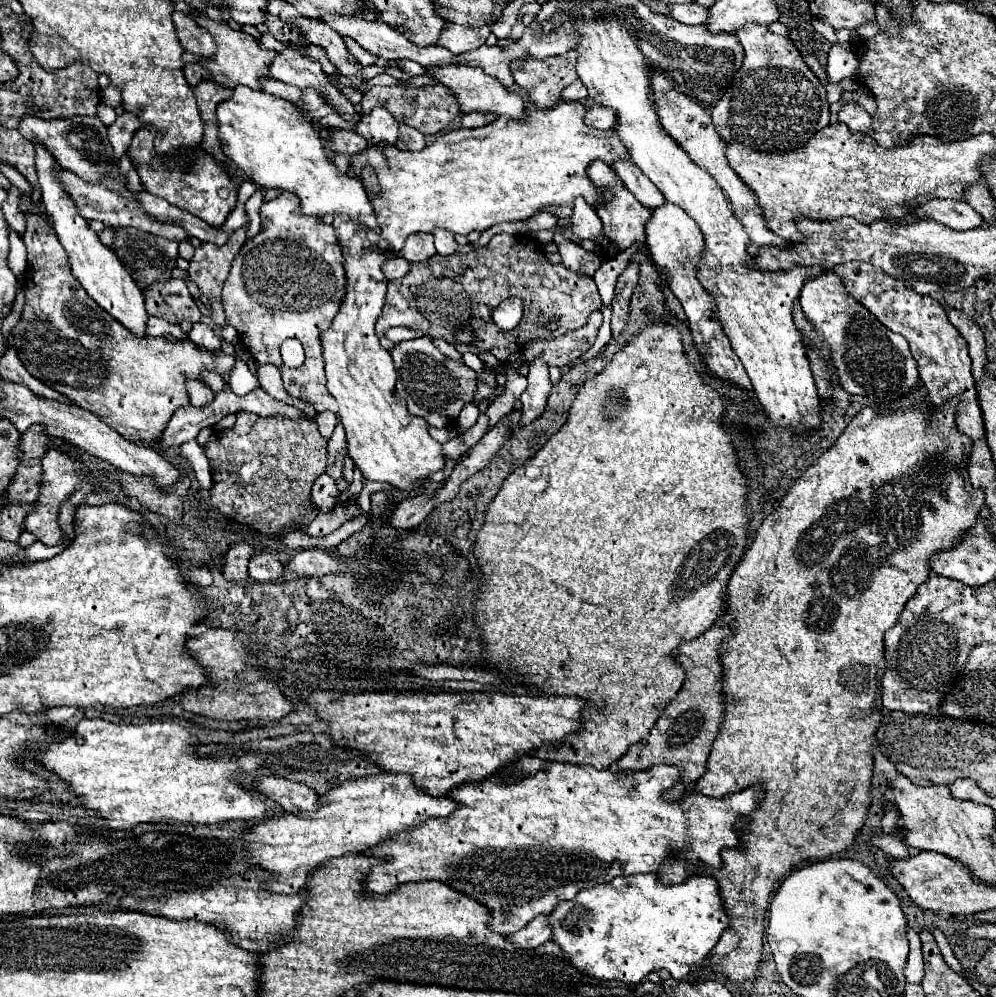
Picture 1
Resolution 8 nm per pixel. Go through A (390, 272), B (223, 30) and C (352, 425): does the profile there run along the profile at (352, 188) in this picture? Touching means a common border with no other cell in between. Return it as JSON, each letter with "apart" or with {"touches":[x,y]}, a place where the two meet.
{"A":"apart","B":{"touches":[247,87]},"C":{"touches":[349,219]}}

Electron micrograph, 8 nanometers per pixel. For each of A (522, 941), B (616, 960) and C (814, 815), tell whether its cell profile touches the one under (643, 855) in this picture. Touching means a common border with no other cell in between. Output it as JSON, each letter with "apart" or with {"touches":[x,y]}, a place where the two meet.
{"A":{"touches":[527,924]},"B":{"touches":[599,884]},"C":{"touches":[742,818]}}

